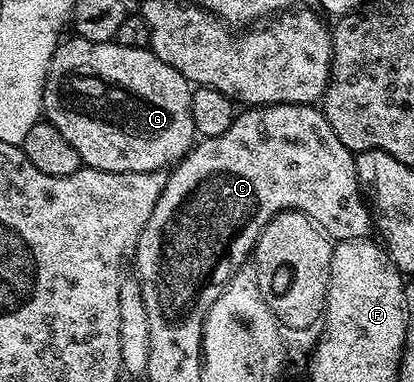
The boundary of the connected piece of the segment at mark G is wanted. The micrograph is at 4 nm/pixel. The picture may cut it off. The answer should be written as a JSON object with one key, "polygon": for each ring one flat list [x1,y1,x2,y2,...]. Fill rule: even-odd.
{"polygon":[[71,36,68,42,67,39,60,41,59,47,55,50,55,55,51,58,45,88,43,89,42,117,51,122,53,128,57,128,57,132,61,132,61,136,65,136,65,140,69,140,69,144,73,144,73,148,77,148,77,156,84,167,92,170,113,172,114,174,117,172,167,170,172,164,178,163,179,159,184,158,188,150,197,141,195,125,193,124,193,112,191,111,192,89,192,83,188,82,185,76,181,76,181,72,177,72,177,68,169,68,169,64,165,64,165,60,158,58,150,48,145,50,141,48,125,48,121,44,114,42,114,40,93,43,85,38]]}

